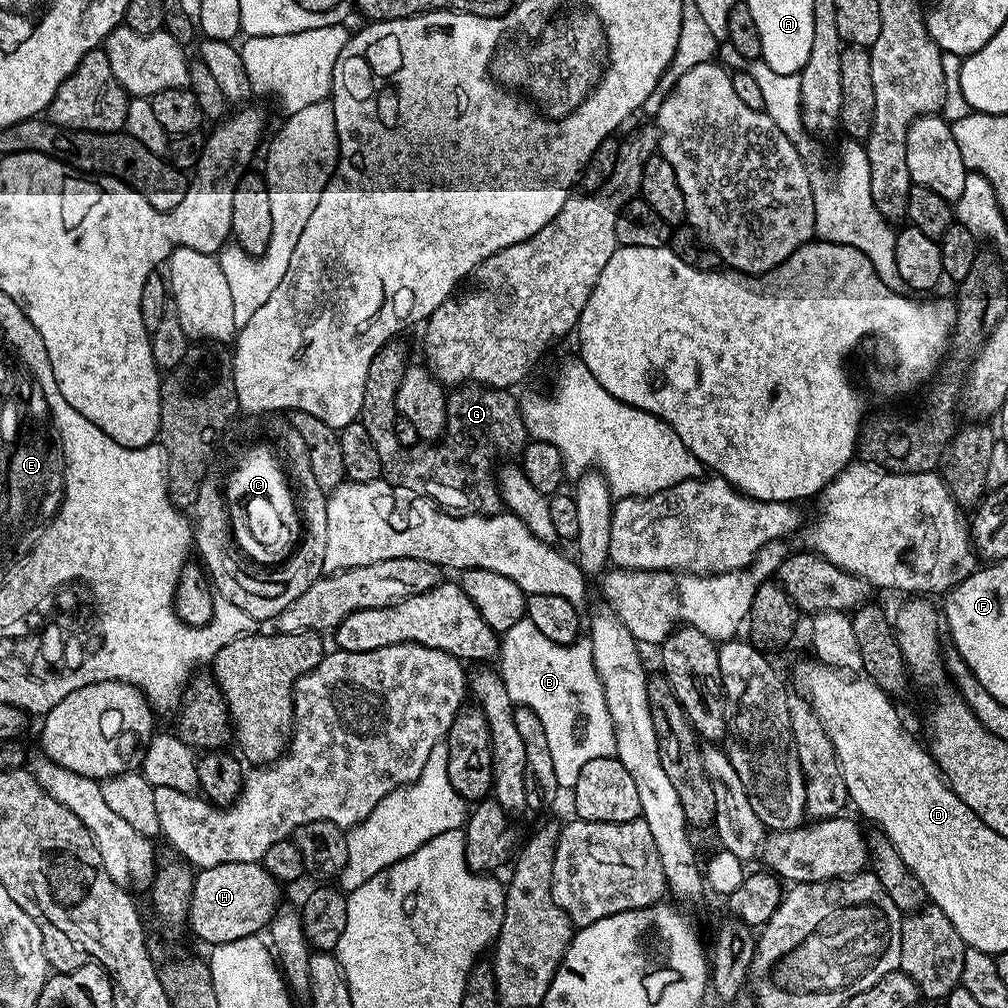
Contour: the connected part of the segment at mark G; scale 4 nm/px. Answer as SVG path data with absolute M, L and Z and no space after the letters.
M393 338L388 343L383 344L378 350L378 354L374 354L374 362L370 362L370 374L366 374L366 394L362 394L362 410L358 417L358 423L366 426L366 434L370 434L371 440L374 441L374 446L378 450L378 458L382 458L382 470L384 471L383 479L390 484L395 484L397 488L405 488L408 492L416 492L420 496L426 496L429 500L435 502L441 509L451 510L456 514L495 514L501 511L502 501L500 498L500 489L498 487L498 463L496 459L499 456L508 456L504 458L516 458L523 453L526 445L530 440L530 428L524 418L522 411L522 404L519 399L515 400L512 397L511 391L503 388L487 388L484 384L465 384L463 386L456 386L447 393L448 409L446 410L446 426L444 427L444 435L435 442L421 442L410 446L402 446L402 442L398 442L398 434L394 434L394 422L398 419L396 411L396 395L398 394L398 386L404 377L404 371L410 367L410 360L408 360L408 348L403 344L403 339Z

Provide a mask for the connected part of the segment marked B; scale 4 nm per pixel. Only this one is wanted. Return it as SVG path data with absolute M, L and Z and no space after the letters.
M521 622L512 627L511 632L503 633L500 641L498 671L502 682L506 682L506 694L514 697L521 708L534 710L544 723L546 743L550 745L550 759L554 762L554 778L561 789L571 790L578 782L578 774L586 762L594 758L606 758L616 754L616 731L606 706L606 694L594 668L594 654L591 643L581 638L575 644L550 642L546 634L536 630L533 624Z

